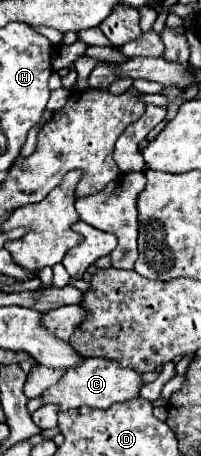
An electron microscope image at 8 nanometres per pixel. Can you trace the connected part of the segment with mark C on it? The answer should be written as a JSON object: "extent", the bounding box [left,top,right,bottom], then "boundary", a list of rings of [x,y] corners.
{"extent":[42,357,144,411],"boundary":[[[94,357],[94,359],[82,361],[82,365],[74,369],[68,369],[66,375],[56,385],[52,385],[48,391],[42,393],[42,399],[44,403],[60,405],[60,411],[68,411],[82,405],[94,407],[94,409],[108,409],[112,403],[124,403],[138,397],[138,391],[142,389],[142,385],[144,385],[142,375],[136,373],[134,369],[120,367],[118,361]]]}

